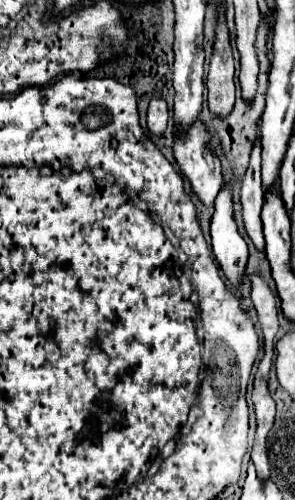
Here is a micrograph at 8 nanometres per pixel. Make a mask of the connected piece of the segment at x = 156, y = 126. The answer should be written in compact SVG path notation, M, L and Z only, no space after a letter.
M152 99L148 105L148 129L154 135L164 133L166 125L168 125L170 113L168 113L168 105L164 99Z

